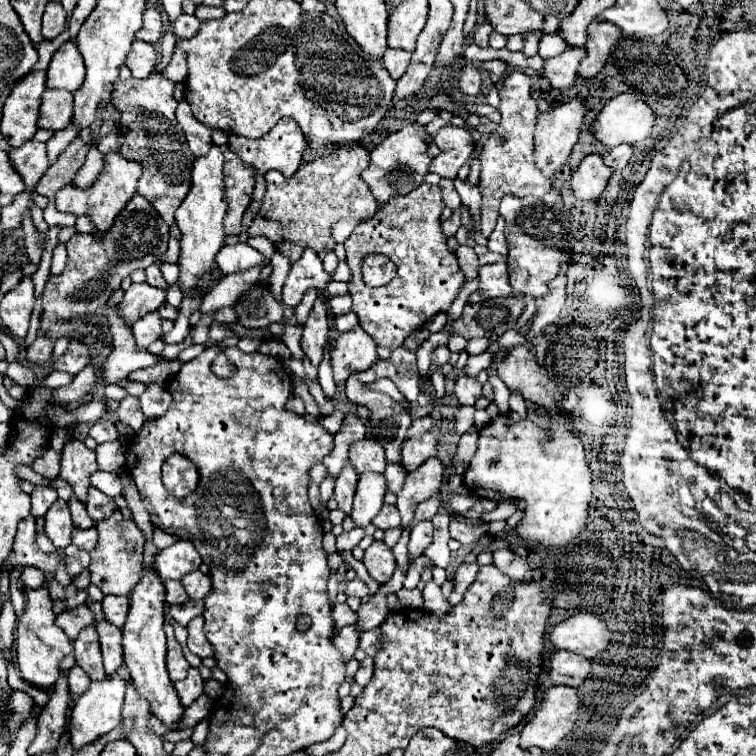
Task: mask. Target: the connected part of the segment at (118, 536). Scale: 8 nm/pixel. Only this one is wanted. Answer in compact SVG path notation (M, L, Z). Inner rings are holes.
M120 511L112 515L110 519L104 519L104 523L96 523L100 531L100 543L96 545L94 551L90 551L92 561L90 561L90 583L100 587L102 593L112 593L112 595L128 595L138 579L140 579L140 569L142 569L142 553L144 551L145 538L139 528L131 519L124 519Z

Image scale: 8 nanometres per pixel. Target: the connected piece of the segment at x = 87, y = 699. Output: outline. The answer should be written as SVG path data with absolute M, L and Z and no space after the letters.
M110 675L100 683L92 683L88 691L78 697L70 715L70 743L74 749L82 749L88 743L98 741L102 735L110 733L122 723L122 703L124 703L124 679L120 675Z

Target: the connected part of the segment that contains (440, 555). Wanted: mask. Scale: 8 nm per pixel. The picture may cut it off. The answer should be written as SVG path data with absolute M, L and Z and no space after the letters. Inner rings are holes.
M442 501L442 509L436 513L432 523L434 523L434 539L426 547L424 555L430 557L438 567L448 567L448 563L450 563L450 549L448 549L448 541L450 541L450 535L448 535L450 513L446 511L446 503L444 501Z

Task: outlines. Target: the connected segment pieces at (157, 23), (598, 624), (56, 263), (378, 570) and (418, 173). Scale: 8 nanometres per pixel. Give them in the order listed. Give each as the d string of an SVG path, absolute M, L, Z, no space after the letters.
M148 7L144 11L144 19L142 19L142 29L136 31L136 39L146 41L150 45L158 43L162 37L162 19L160 19L160 11L156 7Z
M594 613L568 617L552 629L548 639L555 649L571 651L586 659L596 659L612 647L612 633L608 625Z
M58 244L53 251L50 275L58 275L63 272L66 266L67 252L65 245Z
M374 541L366 549L362 563L366 565L370 577L378 583L386 583L392 577L392 571L396 567L396 559L394 559L392 551L382 541Z
M408 123L404 125L404 129L390 133L372 153L370 153L370 165L368 169L362 171L362 181L368 185L368 189L372 191L374 199L378 201L378 205L388 203L390 197L394 195L406 195L412 189L416 189L426 173L428 173L428 165L430 165L430 157L428 157L428 147L424 143L424 135L426 129L420 127L418 123Z

